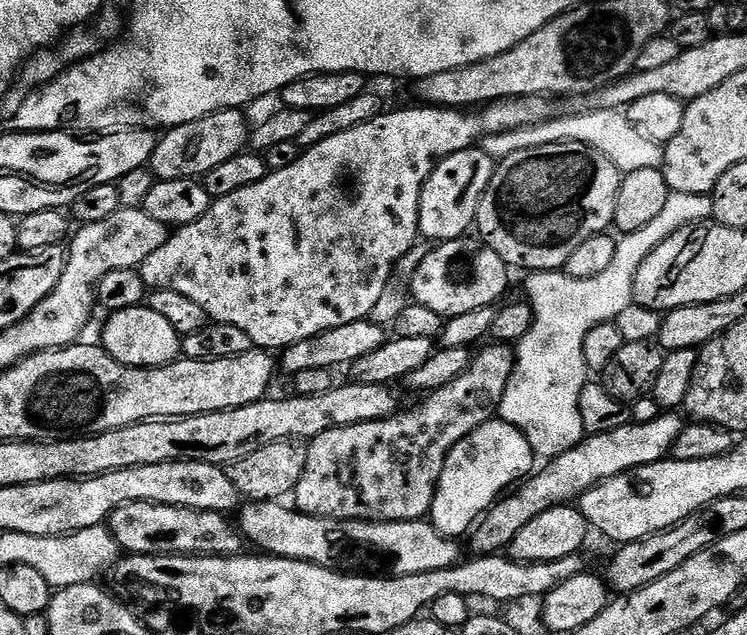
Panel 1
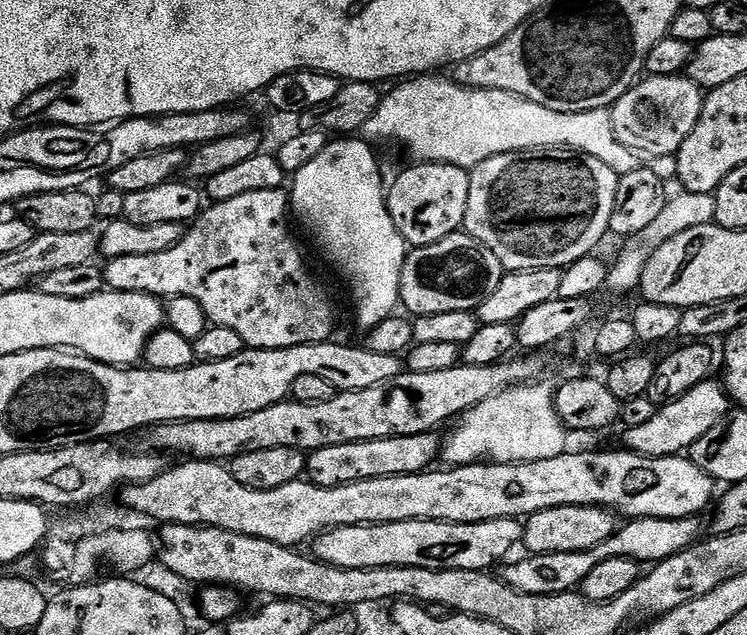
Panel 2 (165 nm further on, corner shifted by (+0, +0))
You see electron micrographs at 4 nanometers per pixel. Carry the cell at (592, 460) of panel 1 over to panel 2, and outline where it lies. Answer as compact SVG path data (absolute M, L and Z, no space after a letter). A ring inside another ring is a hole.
M715 379L707 380L694 386L690 394L682 394L682 398L657 407L650 422L627 429L623 433L623 447L627 451L637 452L640 456L678 456L687 453L688 449L694 446L694 442L698 442L702 434L714 430L714 426L718 426L718 422L722 422L722 418L727 416L729 411L730 401L723 383Z

